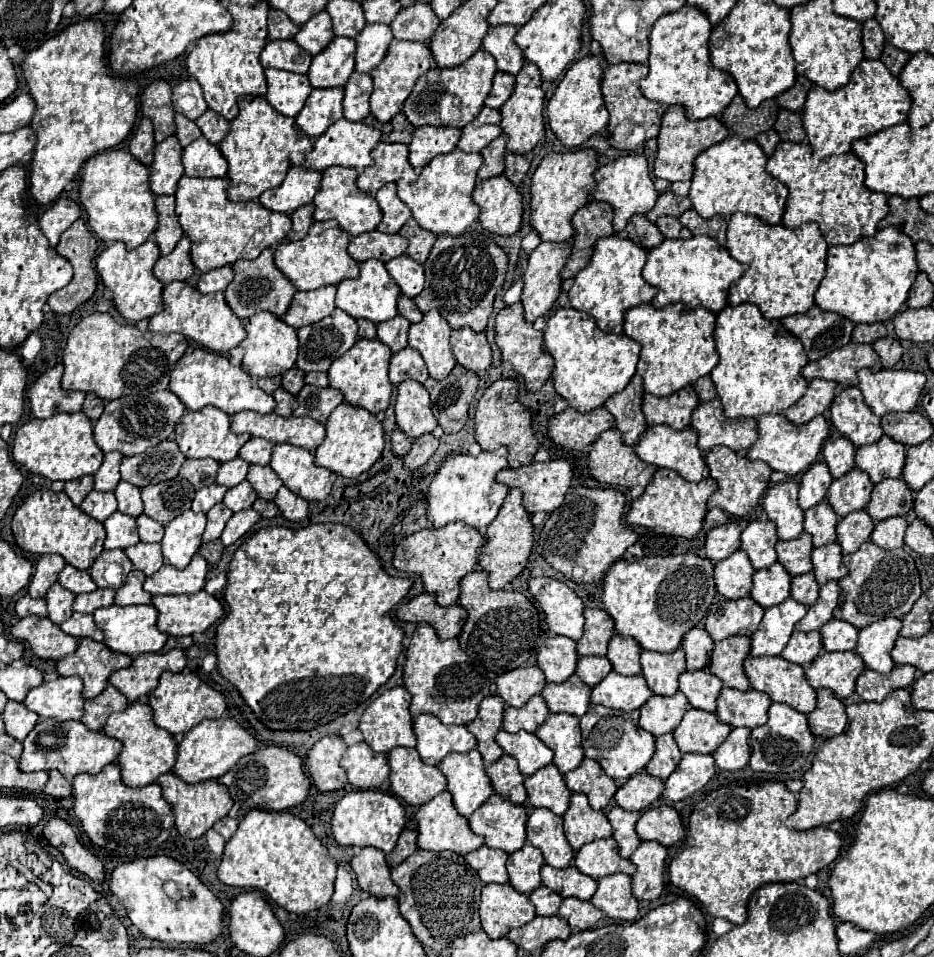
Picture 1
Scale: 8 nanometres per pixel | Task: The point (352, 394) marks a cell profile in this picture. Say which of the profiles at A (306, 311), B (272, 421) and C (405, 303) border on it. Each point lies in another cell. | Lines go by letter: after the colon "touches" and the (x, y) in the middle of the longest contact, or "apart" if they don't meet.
A: apart
B: apart
C: apart

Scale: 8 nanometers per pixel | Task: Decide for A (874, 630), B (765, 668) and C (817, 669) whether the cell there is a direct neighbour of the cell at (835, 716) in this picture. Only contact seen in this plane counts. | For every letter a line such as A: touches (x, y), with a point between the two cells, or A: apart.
A: apart
B: touches (816, 704)
C: touches (832, 691)

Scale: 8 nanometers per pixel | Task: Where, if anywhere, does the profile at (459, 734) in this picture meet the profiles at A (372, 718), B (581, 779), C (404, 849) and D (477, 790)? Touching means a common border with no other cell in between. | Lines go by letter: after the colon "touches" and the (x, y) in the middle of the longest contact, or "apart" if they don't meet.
A: touches (414, 732)
B: apart
C: apart
D: touches (455, 752)

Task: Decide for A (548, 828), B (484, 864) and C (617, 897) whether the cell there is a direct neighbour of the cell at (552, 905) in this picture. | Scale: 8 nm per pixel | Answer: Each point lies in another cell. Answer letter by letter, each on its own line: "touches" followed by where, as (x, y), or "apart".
A: apart
B: apart
C: apart

